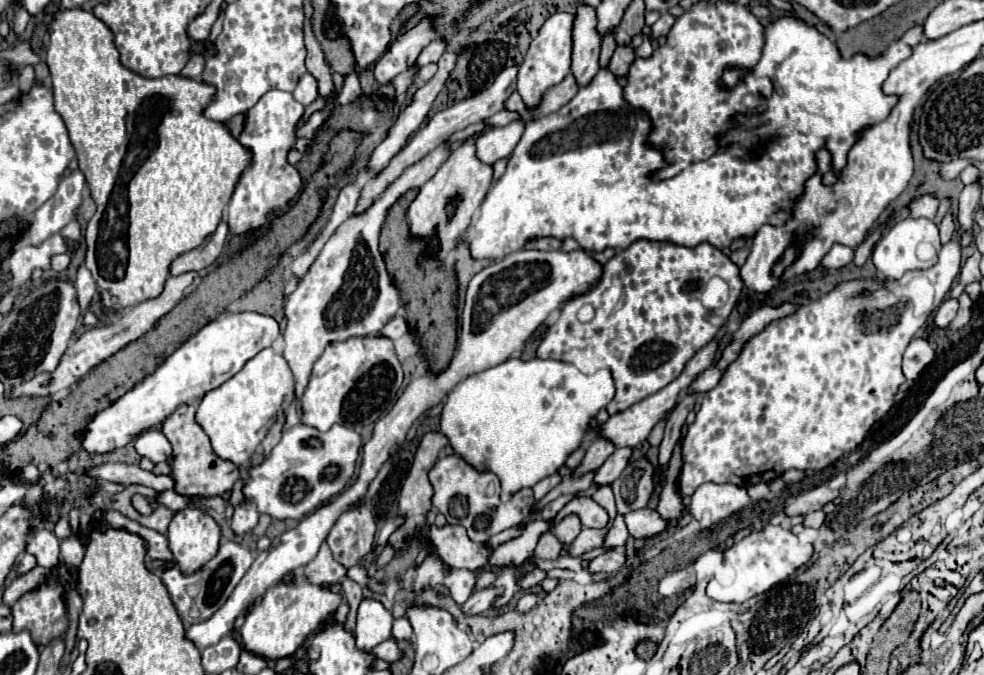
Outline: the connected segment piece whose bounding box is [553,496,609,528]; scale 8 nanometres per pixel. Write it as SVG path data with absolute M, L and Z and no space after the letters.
M587 496L573 498L569 504L565 504L554 518L553 528L558 521L561 521L568 514L577 514L581 518L581 524L587 526L587 528L605 528L607 522L609 522L605 508L599 506L593 498L587 498Z

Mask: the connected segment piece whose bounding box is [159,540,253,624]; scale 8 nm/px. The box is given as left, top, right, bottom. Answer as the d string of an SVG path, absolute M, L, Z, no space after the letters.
M223 540L219 544L217 554L207 564L203 564L197 572L183 574L179 568L169 568L159 574L161 574L161 582L165 584L169 598L173 600L179 616L187 624L195 624L195 622L207 620L209 616L213 616L215 610L219 610L225 604L225 600L231 596L233 588L239 584L239 580L245 576L251 564L253 564L253 554L249 548L233 540Z

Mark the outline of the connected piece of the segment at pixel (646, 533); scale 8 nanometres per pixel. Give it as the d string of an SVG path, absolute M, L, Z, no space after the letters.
M649 508L625 514L625 524L629 528L629 534L641 540L651 540L661 532L665 532L669 526L669 522L661 518L657 510L649 510Z

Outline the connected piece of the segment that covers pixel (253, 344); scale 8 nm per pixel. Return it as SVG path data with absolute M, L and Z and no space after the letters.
M257 312L223 314L203 326L195 336L181 344L153 374L131 388L115 404L101 410L85 428L83 448L87 452L111 452L135 440L141 432L163 424L181 404L197 406L205 392L219 388L225 380L235 376L247 360L263 348L269 348L279 336L275 318Z

